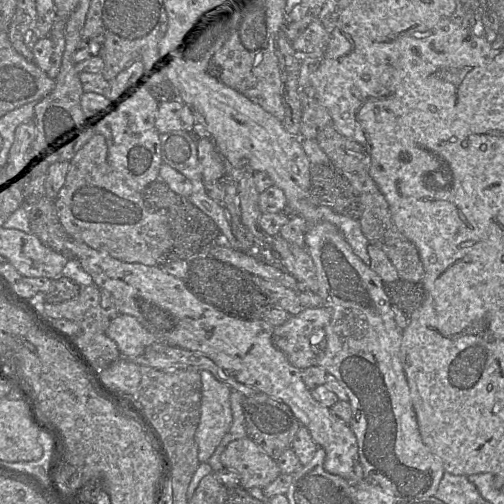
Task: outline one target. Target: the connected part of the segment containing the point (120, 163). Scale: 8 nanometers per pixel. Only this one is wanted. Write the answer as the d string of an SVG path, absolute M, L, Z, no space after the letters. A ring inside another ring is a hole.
M142 59L130 60L117 76L108 82L107 95L111 99L111 107L96 122L96 132L97 135L103 136L106 140L109 164L122 176L127 185L141 193L147 185L159 179L159 170L163 163L160 134L155 127L159 103L152 96L151 87L142 80Z

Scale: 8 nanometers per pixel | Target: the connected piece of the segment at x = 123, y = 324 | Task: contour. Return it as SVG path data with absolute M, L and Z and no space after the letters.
M121 313L110 320L106 334L117 344L121 356L125 358L142 355L149 345L158 341L135 317Z

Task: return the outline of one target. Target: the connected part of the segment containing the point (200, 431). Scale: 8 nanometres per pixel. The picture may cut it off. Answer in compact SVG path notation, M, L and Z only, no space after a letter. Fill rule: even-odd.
M202 370L199 373L202 393L195 441L198 446L198 460L204 463L212 456L232 424L232 389L219 382L209 371Z

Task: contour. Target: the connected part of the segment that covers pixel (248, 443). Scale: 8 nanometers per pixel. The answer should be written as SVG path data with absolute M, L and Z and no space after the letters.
M249 437L230 442L222 452L220 460L225 468L240 475L240 486L244 489L263 489L281 474L276 460Z

